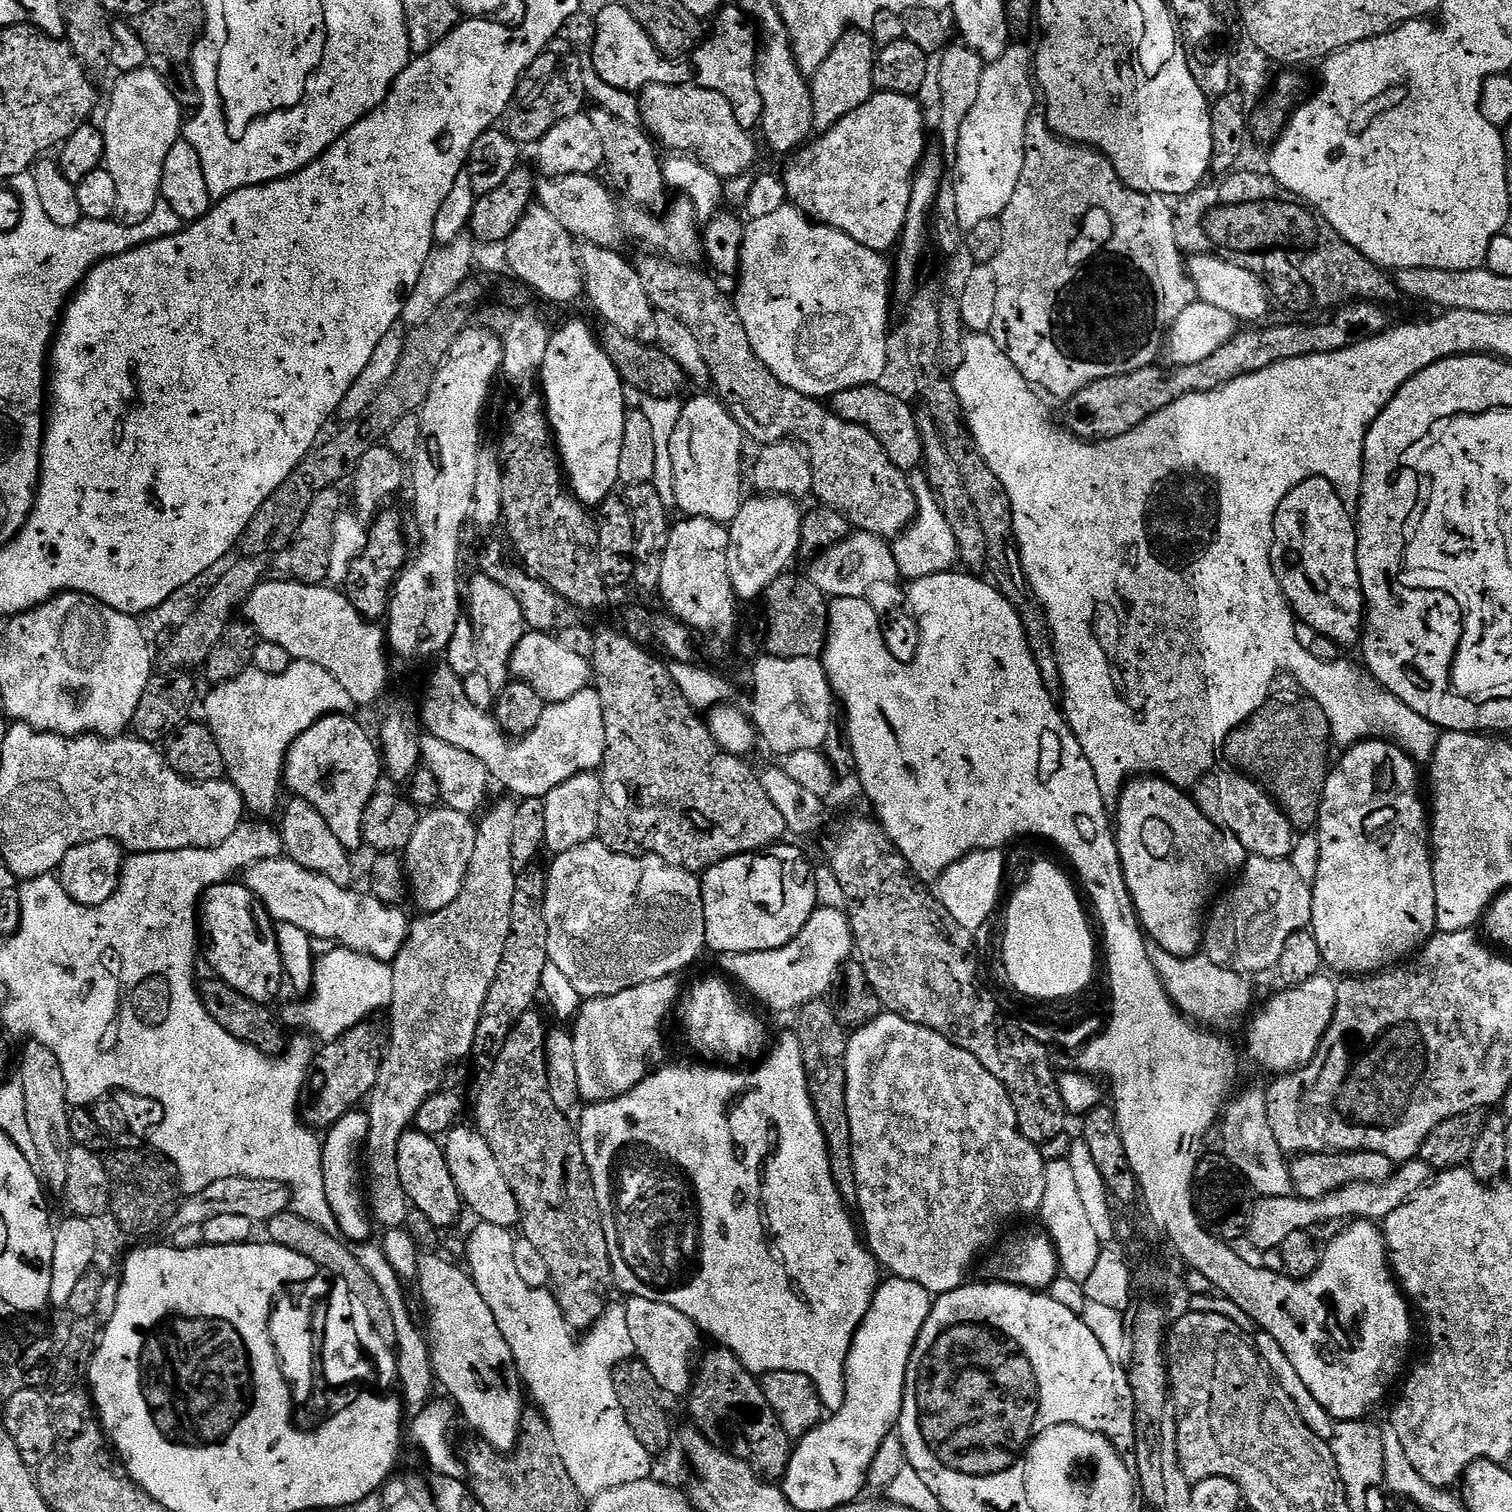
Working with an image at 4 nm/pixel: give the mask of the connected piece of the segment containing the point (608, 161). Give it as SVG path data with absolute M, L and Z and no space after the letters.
M599 106L593 107L593 109L587 115L590 122L594 122L602 141L603 171L608 172L607 179L610 181L611 187L619 193L625 192L629 196L625 197L635 207L645 209L653 214L663 213L670 198L664 194L664 192L666 193L664 165L662 156L656 153L657 145L652 137L643 127L622 122L610 110Z

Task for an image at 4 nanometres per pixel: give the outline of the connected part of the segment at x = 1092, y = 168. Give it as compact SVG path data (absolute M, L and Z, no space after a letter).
M1033 114L1028 119L1022 178L1018 178L1018 190L1014 190L1010 206L1006 206L1006 210L998 218L1002 248L990 263L998 286L998 298L994 302L994 322L990 334L1004 350L1008 360L1014 362L1017 370L1027 378L1029 384L1037 389L1045 388L1050 395L1057 396L1057 401L1063 402L1078 394L1078 390L1102 378L1130 374L1134 370L1150 368L1157 363L1156 355L1159 352L1161 355L1165 347L1166 333L1171 328L1172 321L1178 318L1178 314L1182 314L1182 310L1186 310L1186 306L1193 304L1195 299L1195 288L1182 261L1182 253L1174 242L1172 212L1168 210L1164 212L1160 204L1163 203L1157 202L1149 193L1135 192L1127 184L1122 183L1112 163L1101 152L1082 144L1074 144L1063 136L1056 135L1048 125L1047 115Z

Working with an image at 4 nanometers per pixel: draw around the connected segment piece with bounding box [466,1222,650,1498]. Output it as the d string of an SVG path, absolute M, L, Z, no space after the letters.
M483 1222L477 1225L468 1240L467 1271L482 1298L486 1298L486 1306L490 1306L494 1322L498 1322L498 1330L502 1330L502 1338L506 1338L514 1354L516 1367L531 1399L533 1396L540 1403L539 1411L548 1421L560 1461L566 1466L570 1478L574 1478L574 1486L578 1486L585 1498L591 1498L606 1490L614 1490L614 1486L626 1486L626 1482L649 1479L649 1452L635 1437L616 1393L614 1372L622 1363L632 1360L636 1352L634 1338L630 1336L630 1322L626 1320L627 1307L623 1303L609 1303L600 1319L581 1335L584 1337L575 1340L573 1329L569 1328L555 1295L548 1288L531 1288L522 1282L518 1269L514 1267L516 1240L513 1233L502 1226Z

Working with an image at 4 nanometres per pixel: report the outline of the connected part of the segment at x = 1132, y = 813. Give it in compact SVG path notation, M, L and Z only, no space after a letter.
M1144 774L1129 780L1120 794L1120 803L1114 812L1114 831L1120 864L1124 868L1124 881L1132 895L1140 927L1150 937L1153 945L1172 955L1189 958L1197 955L1202 948L1206 909L1213 899L1212 887L1216 884L1216 875L1224 860L1226 833L1214 822L1210 822L1210 818L1200 812L1195 799L1184 792L1187 791L1155 774Z

